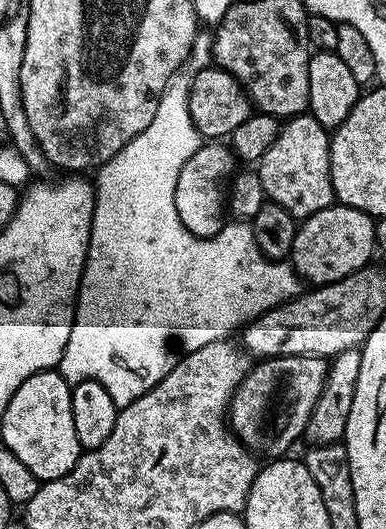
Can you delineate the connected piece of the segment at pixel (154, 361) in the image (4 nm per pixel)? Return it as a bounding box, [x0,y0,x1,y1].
[58,33,302,409]

